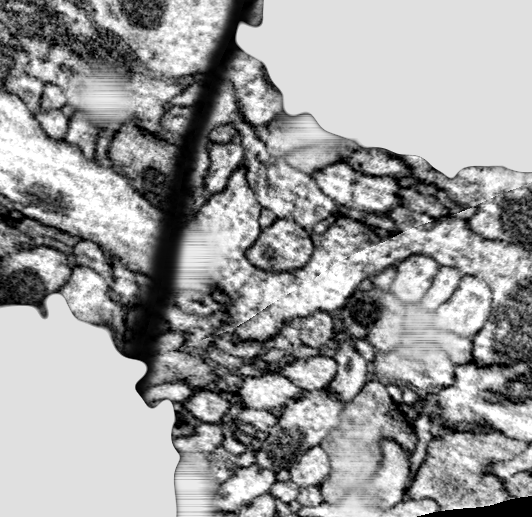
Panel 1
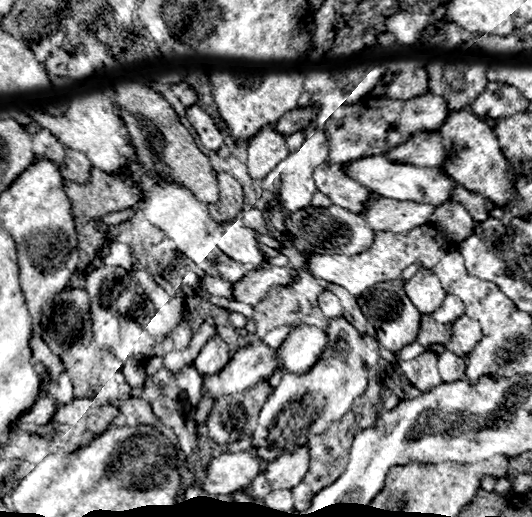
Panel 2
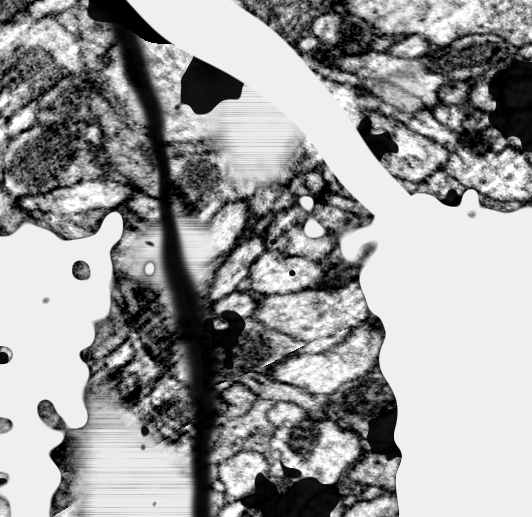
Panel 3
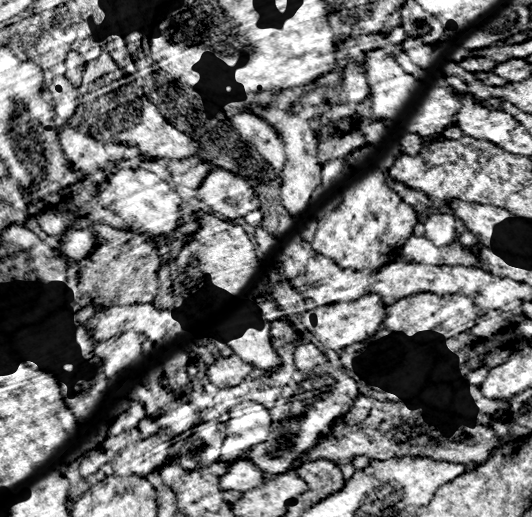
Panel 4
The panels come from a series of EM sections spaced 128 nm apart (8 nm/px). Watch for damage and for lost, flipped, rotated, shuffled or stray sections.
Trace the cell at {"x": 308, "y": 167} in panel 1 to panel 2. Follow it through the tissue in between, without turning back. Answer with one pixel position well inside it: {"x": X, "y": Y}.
{"x": 425, "y": 151}

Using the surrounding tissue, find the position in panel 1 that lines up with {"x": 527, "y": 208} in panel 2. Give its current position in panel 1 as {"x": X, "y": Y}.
{"x": 474, "y": 181}

